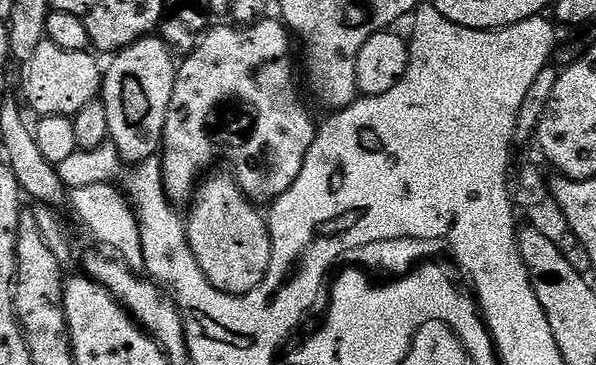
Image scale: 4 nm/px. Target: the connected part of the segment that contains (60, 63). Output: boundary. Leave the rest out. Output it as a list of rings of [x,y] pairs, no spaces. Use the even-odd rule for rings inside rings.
[[[44,41],[37,45],[37,53],[26,56],[27,72],[23,75],[23,95],[27,98],[26,106],[36,111],[36,116],[65,115],[74,117],[85,105],[96,102],[100,98],[104,72],[101,63],[90,50],[74,51],[61,49],[61,45],[53,45]]]

